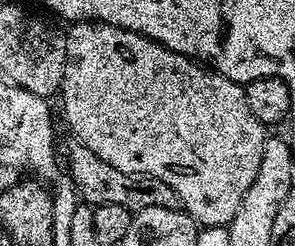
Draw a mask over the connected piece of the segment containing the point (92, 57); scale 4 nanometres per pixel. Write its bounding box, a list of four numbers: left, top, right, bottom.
[59,21,266,226]

